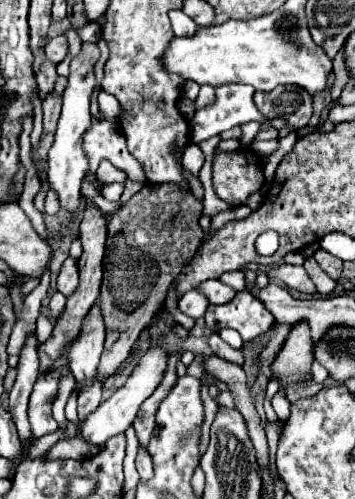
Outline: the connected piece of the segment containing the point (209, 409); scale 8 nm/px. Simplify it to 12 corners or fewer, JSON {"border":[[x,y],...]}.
{"border":[[202,386],[205,419],[201,427],[202,456],[209,444],[210,427],[218,405],[210,397],[207,386]]}

